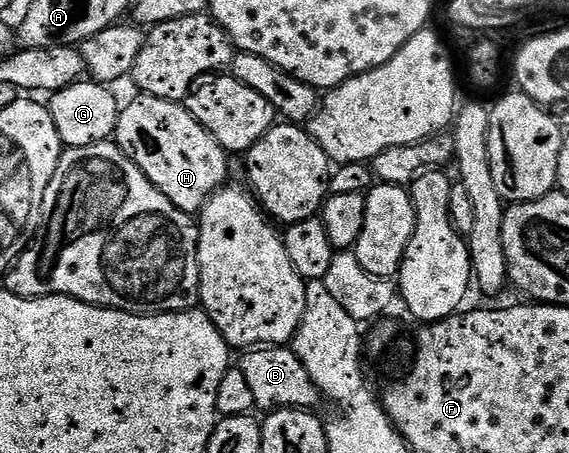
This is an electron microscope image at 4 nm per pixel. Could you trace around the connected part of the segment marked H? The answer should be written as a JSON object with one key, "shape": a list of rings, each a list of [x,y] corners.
{"shape":[[[136,95],[120,110],[114,141],[183,213],[199,214],[208,198],[227,182],[229,154],[179,101]]]}

